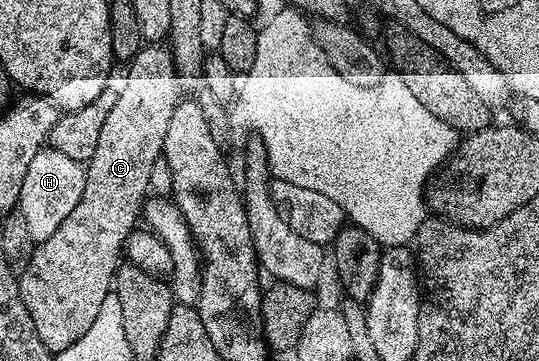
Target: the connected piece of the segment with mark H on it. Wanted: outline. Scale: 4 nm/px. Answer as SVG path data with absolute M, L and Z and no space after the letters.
M45 148L30 160L30 168L26 171L26 180L22 180L19 211L22 220L26 220L26 228L30 232L33 243L45 242L48 237L70 216L74 204L82 200L84 187L84 166L79 162L70 160L63 152Z

